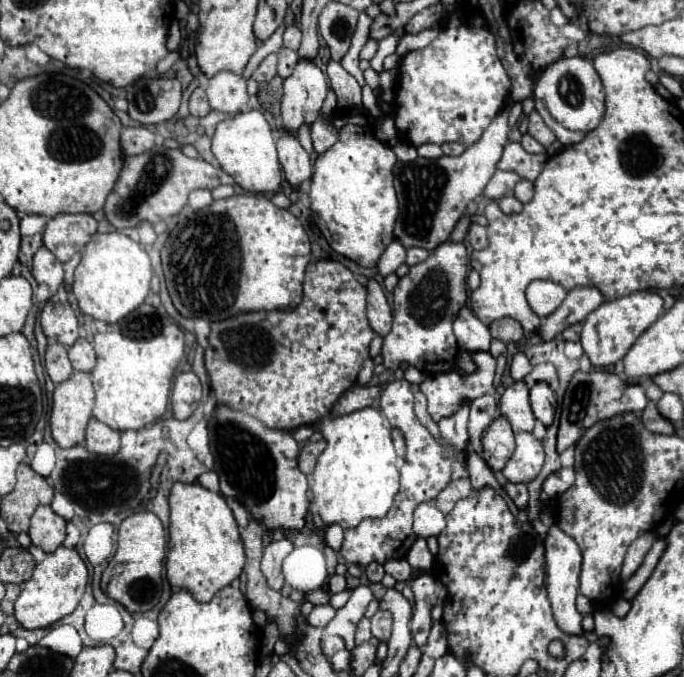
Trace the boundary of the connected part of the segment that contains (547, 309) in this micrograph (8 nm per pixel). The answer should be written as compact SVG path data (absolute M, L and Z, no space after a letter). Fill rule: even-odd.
M532 281L526 289L526 299L538 317L554 313L566 297L566 289L554 281Z

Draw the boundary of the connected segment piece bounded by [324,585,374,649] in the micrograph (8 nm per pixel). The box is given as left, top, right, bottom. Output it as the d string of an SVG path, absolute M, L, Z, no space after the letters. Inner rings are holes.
M360 585L352 591L350 601L336 611L334 619L324 627L326 633L330 635L340 635L346 641L346 649L354 649L354 631L358 621L364 617L368 603L374 599L372 591L368 585Z

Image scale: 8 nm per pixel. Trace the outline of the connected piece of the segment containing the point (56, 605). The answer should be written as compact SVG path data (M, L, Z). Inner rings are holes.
M62 545L54 553L48 553L46 559L36 565L30 581L24 583L22 593L14 603L14 617L26 629L50 627L76 609L78 601L84 595L86 585L88 585L88 569L82 557L76 553L76 549L68 549Z

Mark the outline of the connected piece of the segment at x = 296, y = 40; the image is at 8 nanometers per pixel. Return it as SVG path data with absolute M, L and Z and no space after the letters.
M288 25L286 31L284 31L284 47L292 49L292 51L298 51L300 47L300 41L302 41L302 33L296 25Z

